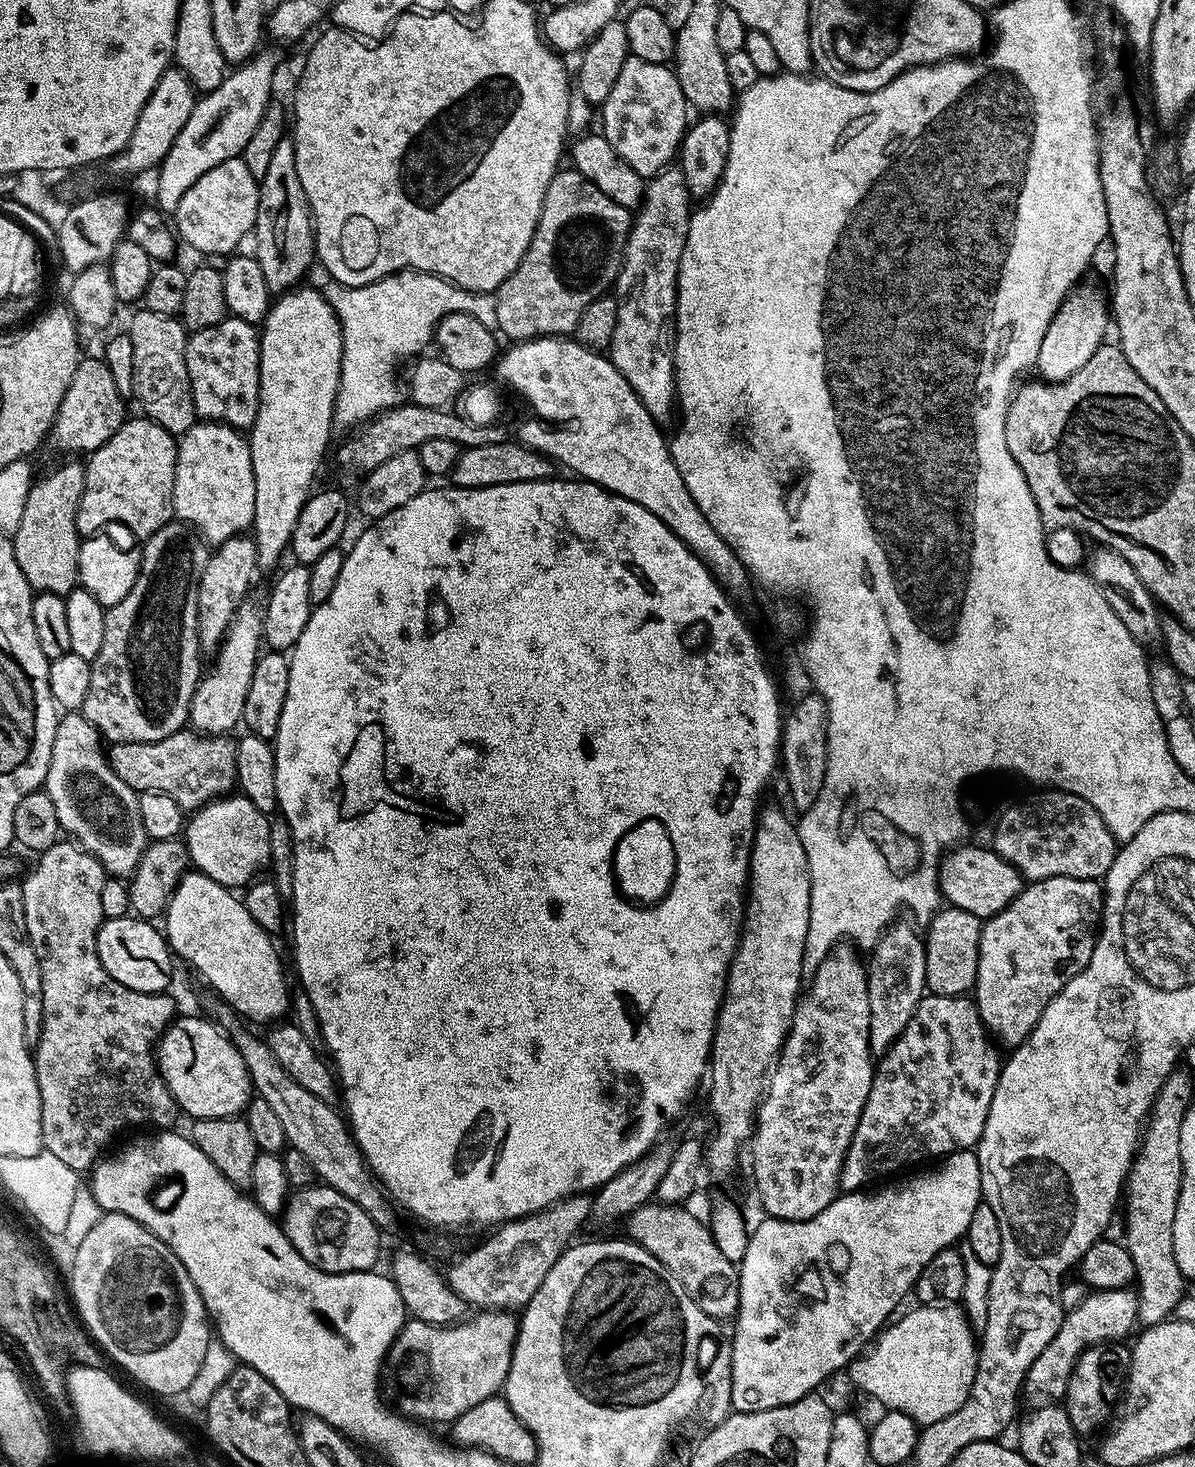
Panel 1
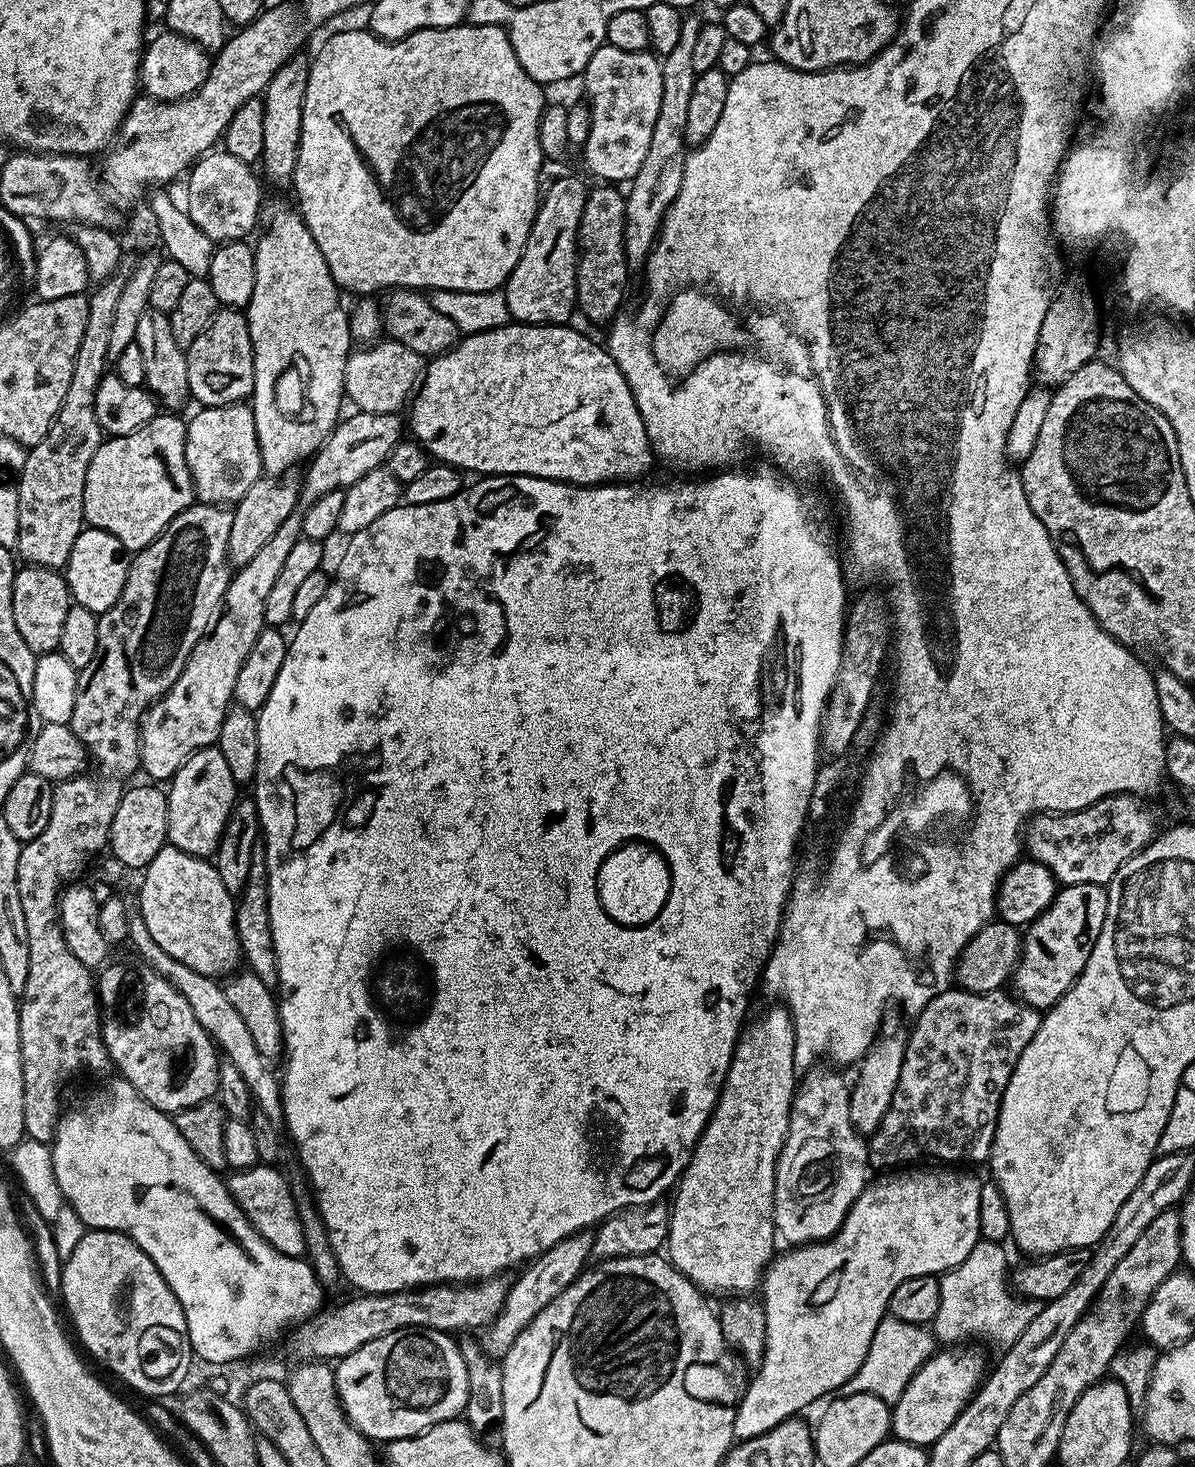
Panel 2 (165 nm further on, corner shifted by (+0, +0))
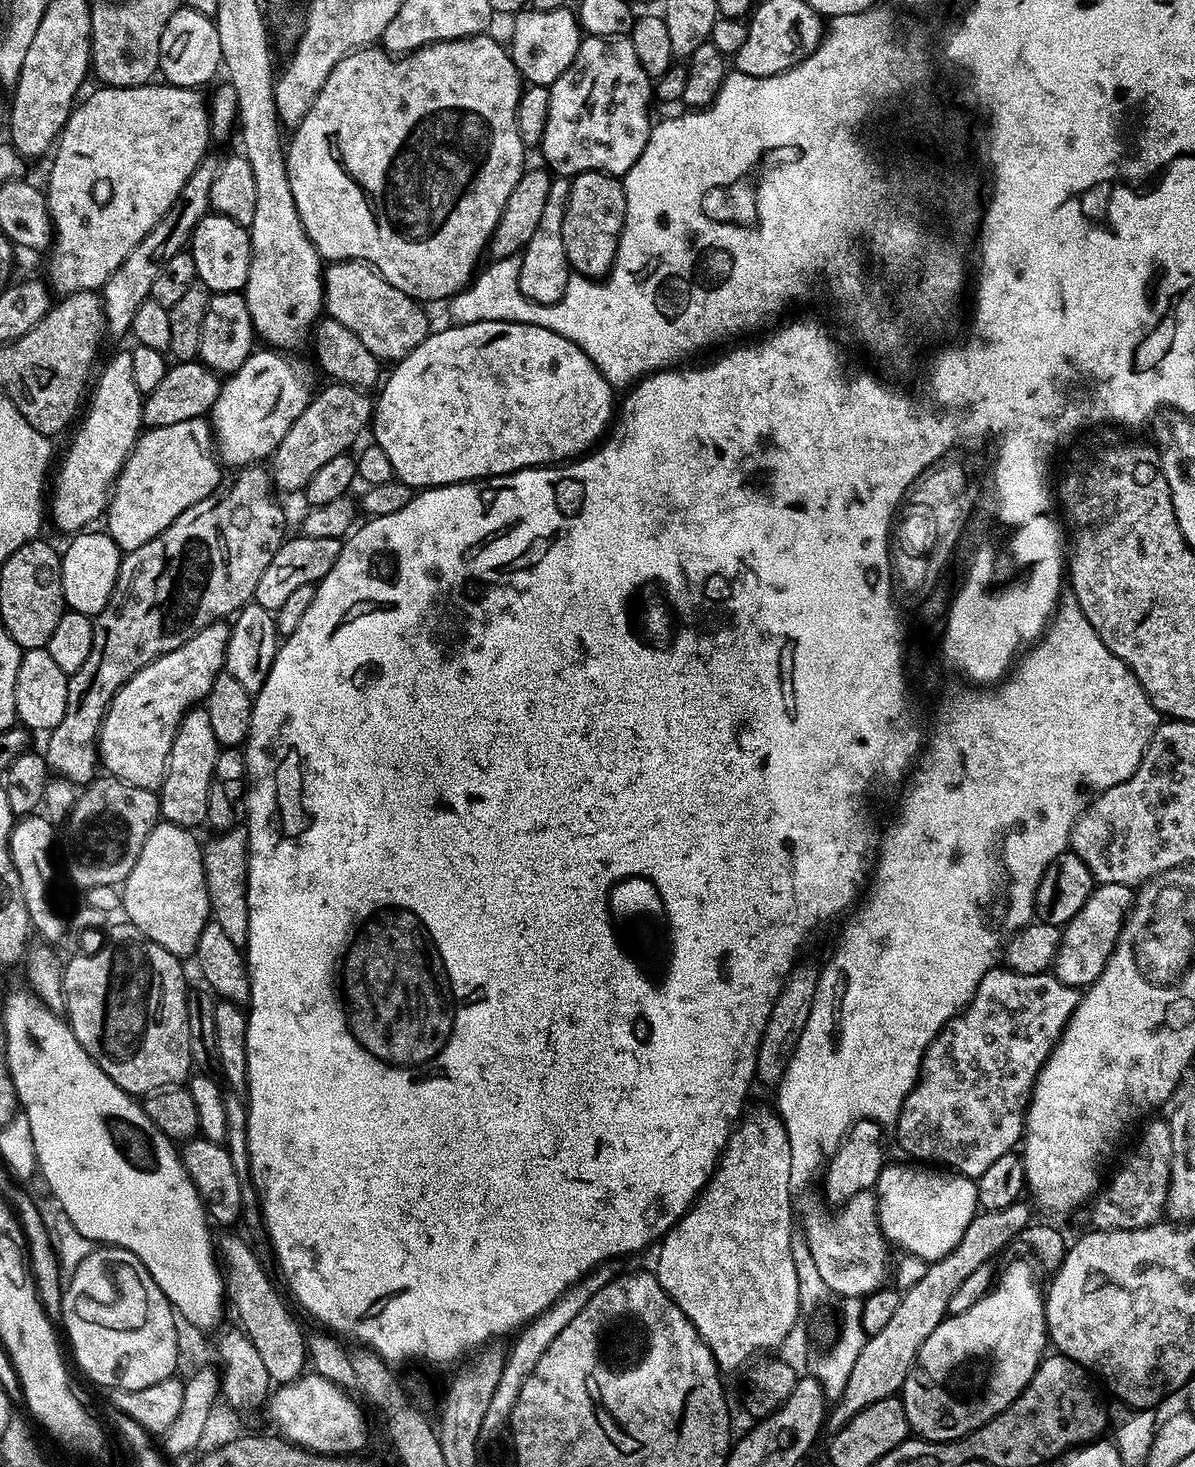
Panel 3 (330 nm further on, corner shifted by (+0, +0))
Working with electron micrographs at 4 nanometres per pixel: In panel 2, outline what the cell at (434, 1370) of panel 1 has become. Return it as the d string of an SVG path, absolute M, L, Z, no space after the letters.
M406 1328L394 1330L380 1338L374 1338L359 1346L349 1356L338 1360L336 1373L336 1397L344 1413L361 1434L373 1442L387 1442L398 1438L410 1438L426 1431L438 1422L457 1419L468 1401L468 1375L466 1362L460 1353L460 1344L452 1341L447 1331L430 1328Z

